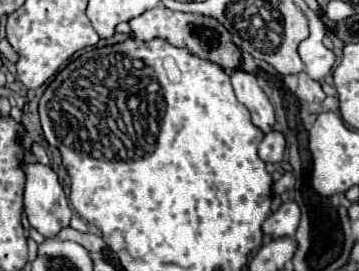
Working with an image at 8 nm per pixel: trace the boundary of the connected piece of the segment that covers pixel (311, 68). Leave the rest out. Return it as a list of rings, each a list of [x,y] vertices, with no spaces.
[[[310,17],[310,37],[304,39],[298,47],[300,59],[304,61],[304,71],[318,81],[322,81],[332,71],[332,65],[336,61],[334,53],[322,45],[324,33],[324,23],[318,17]]]

